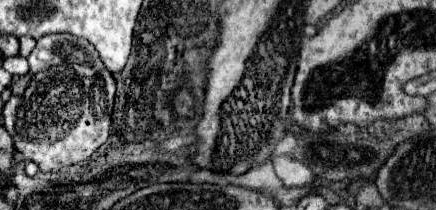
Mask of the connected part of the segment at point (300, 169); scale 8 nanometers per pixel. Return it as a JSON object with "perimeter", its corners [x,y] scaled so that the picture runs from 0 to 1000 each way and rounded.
{"perimeter":[[[635,743],[626,762],[631,829],[644,848],[644,867],[663,895],[672,886],[704,886],[718,857],[718,819],[709,810],[704,781],[667,762],[663,743]]]}

